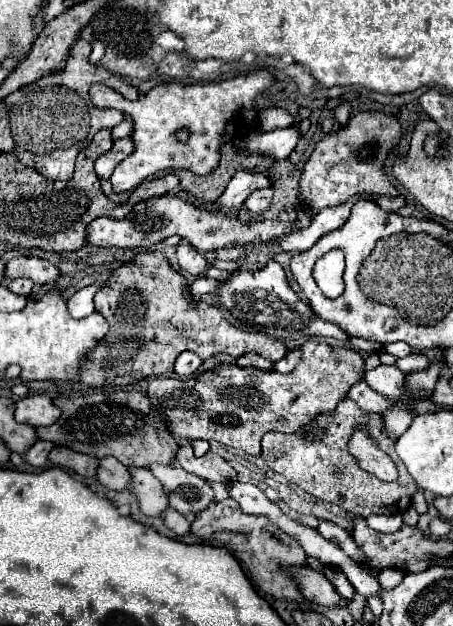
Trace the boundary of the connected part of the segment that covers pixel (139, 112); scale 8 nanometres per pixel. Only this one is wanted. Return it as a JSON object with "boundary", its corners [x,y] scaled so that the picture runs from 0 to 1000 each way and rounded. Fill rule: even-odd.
{"boundary":[[[587,110],[561,113],[552,120],[525,120],[499,129],[468,129],[468,133],[424,133],[402,136],[393,129],[358,133],[336,139],[322,152],[309,152],[300,161],[274,158],[252,142],[208,133],[199,139],[199,158],[212,171],[247,171],[269,177],[278,187],[291,190],[291,228],[296,241],[260,260],[243,289],[256,308],[274,308],[283,302],[305,299],[322,283],[349,273],[389,273],[389,270],[419,270],[433,280],[459,280],[486,260],[486,235],[494,216],[521,219],[521,206],[543,196],[539,184],[547,184],[547,209],[561,196],[570,203],[570,155],[592,145],[609,133],[605,120]],[[397,203],[415,203],[419,222],[411,228],[393,228],[384,209]]]}

